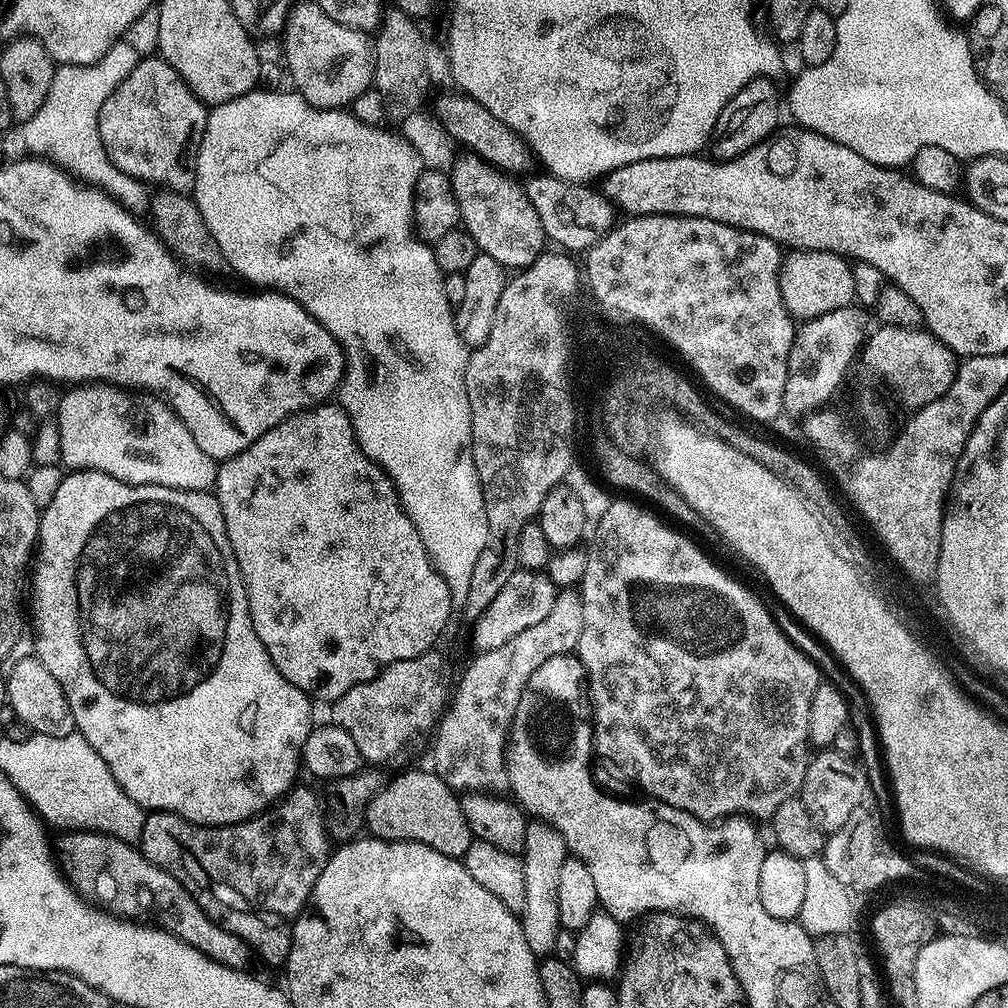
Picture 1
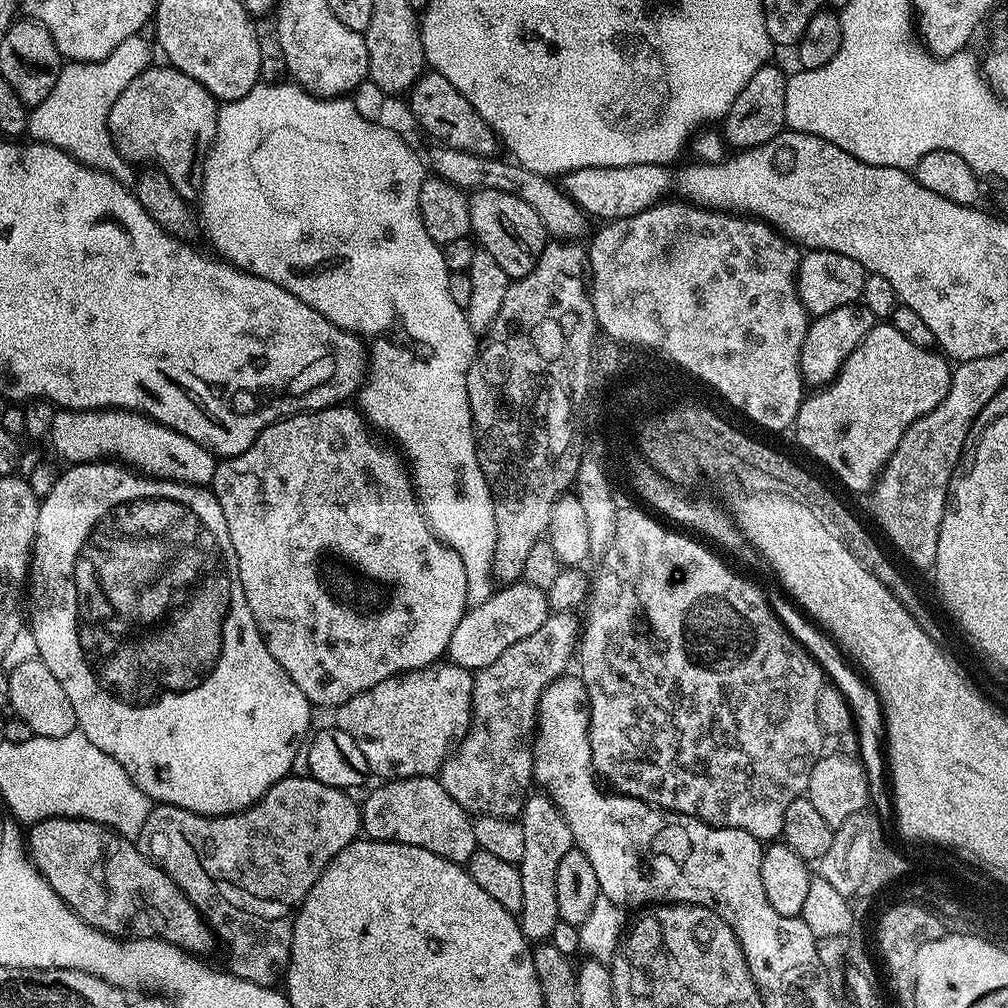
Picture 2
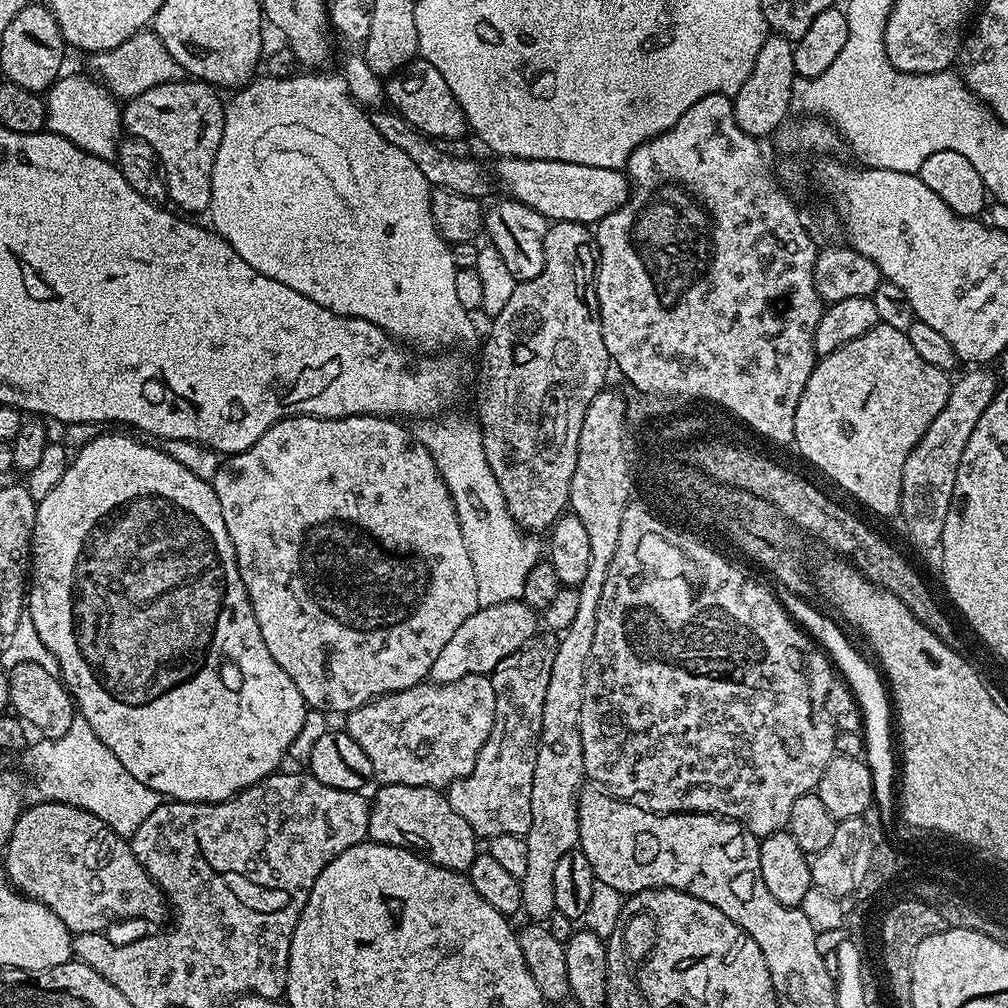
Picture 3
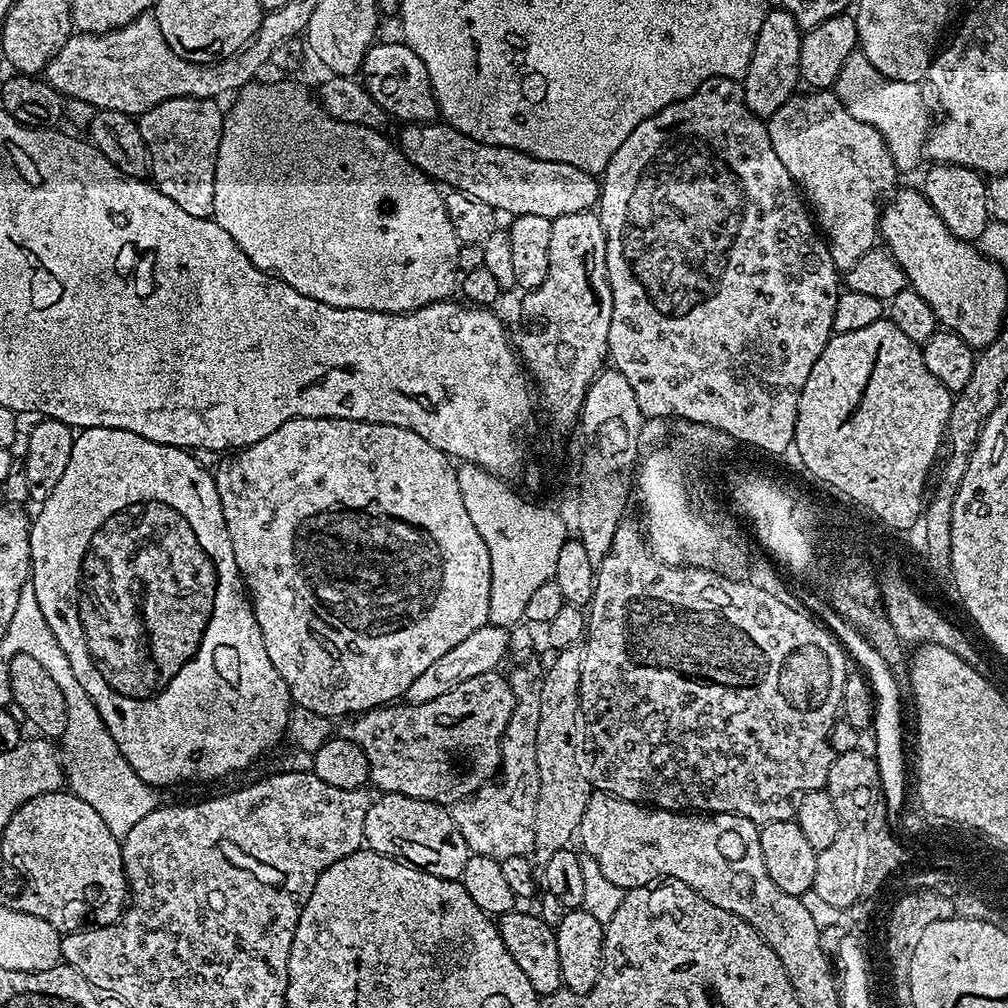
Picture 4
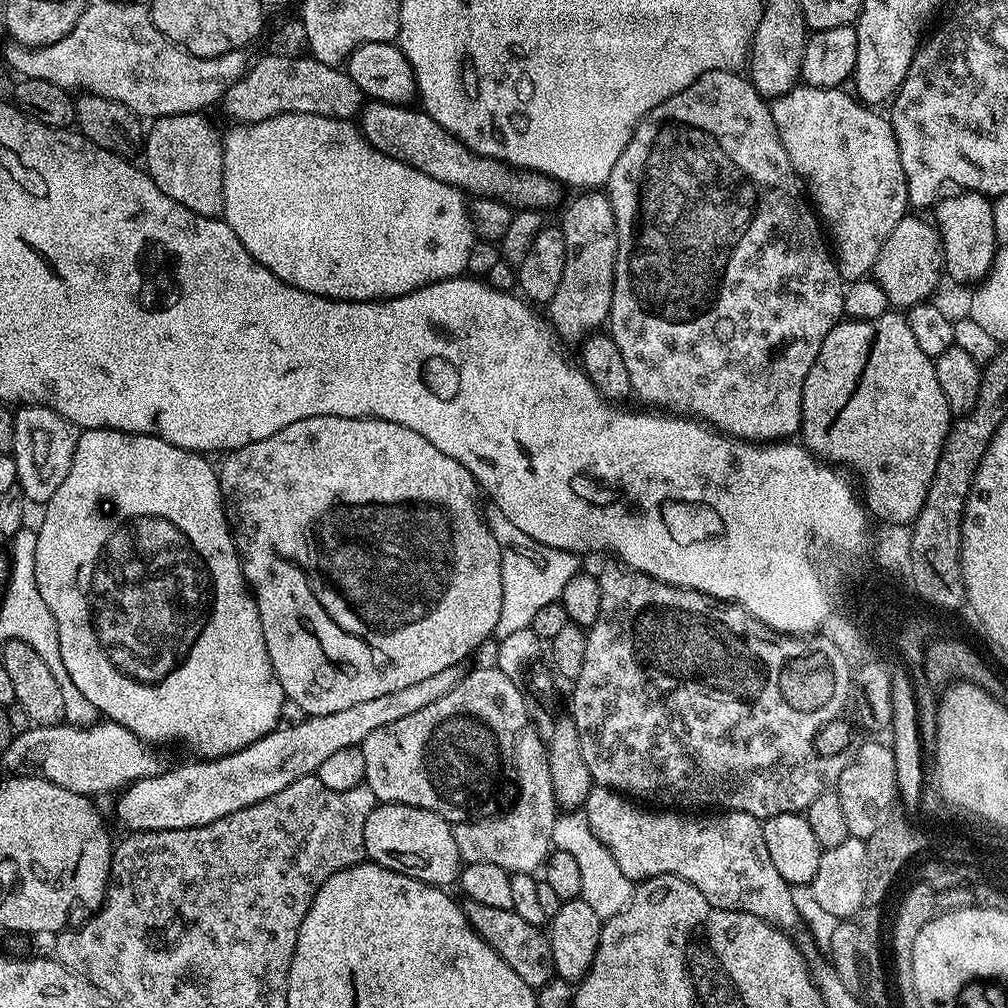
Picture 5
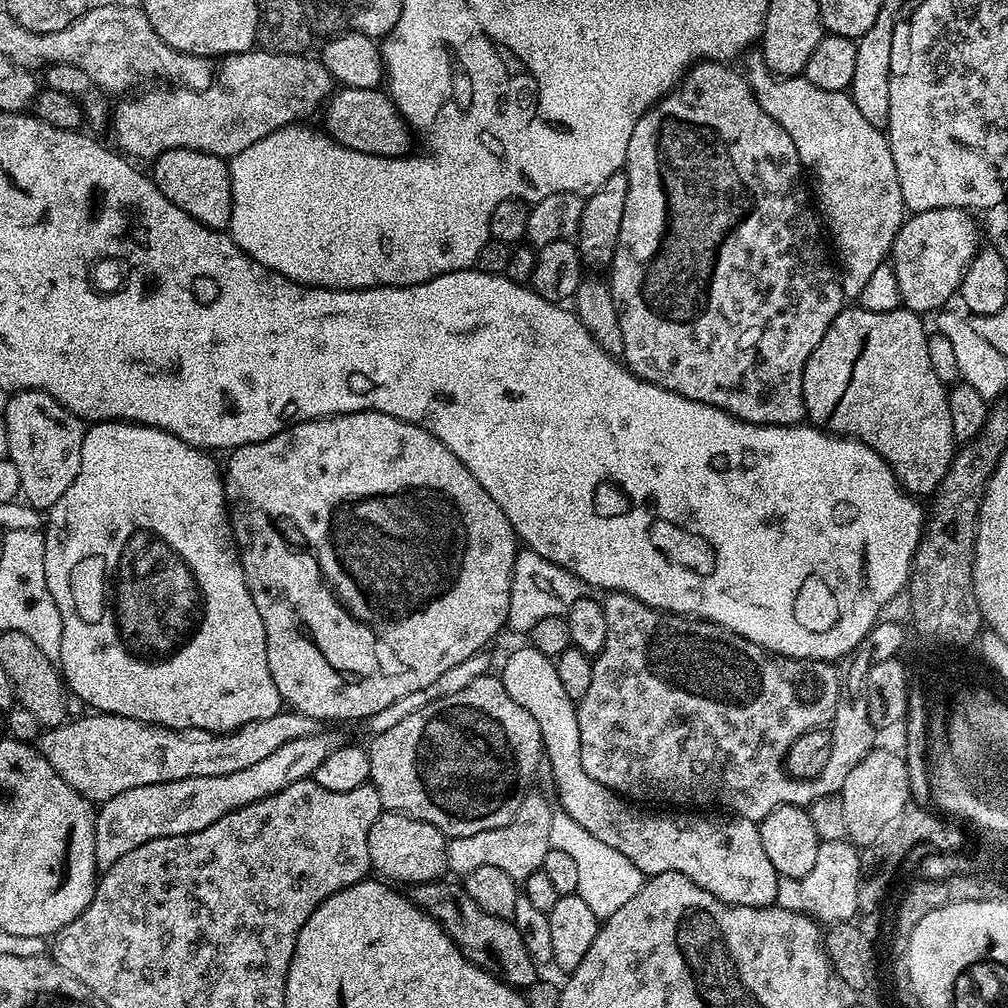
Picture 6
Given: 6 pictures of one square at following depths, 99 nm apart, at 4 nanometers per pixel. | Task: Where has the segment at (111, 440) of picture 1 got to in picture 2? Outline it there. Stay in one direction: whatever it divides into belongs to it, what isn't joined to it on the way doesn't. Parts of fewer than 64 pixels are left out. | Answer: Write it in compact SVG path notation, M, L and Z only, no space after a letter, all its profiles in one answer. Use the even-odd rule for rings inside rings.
M102 408L90 412L57 411L50 433L51 440L57 454L68 460L64 462L69 465L91 464L105 458L115 458L153 478L178 480L197 486L211 485L218 463L217 457L198 442L140 412L129 412L126 408Z

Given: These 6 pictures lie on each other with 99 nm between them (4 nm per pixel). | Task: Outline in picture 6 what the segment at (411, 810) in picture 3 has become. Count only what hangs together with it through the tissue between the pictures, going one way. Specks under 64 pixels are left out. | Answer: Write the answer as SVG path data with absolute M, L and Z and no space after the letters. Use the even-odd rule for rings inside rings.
M384 810L370 828L370 862L385 881L407 886L430 884L448 872L448 840L430 822Z

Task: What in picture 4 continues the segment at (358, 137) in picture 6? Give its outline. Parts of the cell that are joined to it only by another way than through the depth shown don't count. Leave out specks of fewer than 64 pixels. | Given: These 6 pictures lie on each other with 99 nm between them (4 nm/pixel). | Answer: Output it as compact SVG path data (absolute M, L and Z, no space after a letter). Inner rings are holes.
M408 122L403 125L398 139L400 153L413 164L425 176L433 182L440 180L449 189L464 192L478 202L486 202L486 206L495 208L497 213L509 212L509 217L525 216L526 214L538 214L538 218L557 220L566 214L578 214L597 207L601 181L595 175L578 166L570 166L570 162L554 162L553 160L539 160L525 152L519 152L513 148L494 146L486 142L478 142L450 125L443 122Z

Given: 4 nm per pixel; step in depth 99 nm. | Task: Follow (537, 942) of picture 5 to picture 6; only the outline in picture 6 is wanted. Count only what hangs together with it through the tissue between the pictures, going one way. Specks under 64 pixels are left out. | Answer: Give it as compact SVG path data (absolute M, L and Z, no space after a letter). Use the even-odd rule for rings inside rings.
M441 878L430 884L417 884L411 889L410 898L421 910L431 914L447 932L449 938L456 943L460 953L470 962L474 962L479 968L486 968L489 972L500 977L506 984L511 984L517 990L527 990L538 979L538 966L530 958L530 950L526 950L526 942L522 942L522 934L518 934L516 925L511 920L494 918L494 914L486 914L466 894L466 890L459 884L447 884L447 879Z

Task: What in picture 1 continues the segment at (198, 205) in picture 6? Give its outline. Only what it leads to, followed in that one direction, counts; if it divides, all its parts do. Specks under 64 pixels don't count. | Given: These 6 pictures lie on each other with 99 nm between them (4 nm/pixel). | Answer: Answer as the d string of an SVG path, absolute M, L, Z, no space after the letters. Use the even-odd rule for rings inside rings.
M162 58L137 59L134 70L102 102L98 134L106 154L126 174L149 186L191 193L196 152L206 130L209 109Z

